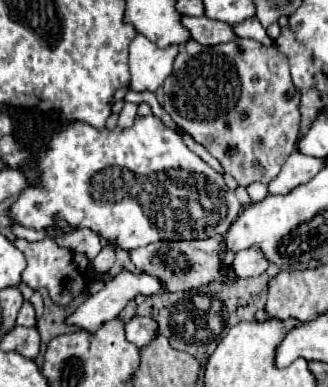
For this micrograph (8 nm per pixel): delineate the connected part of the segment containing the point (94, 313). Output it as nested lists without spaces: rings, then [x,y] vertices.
[[[121,270],[115,278],[107,280],[105,282],[105,288],[99,290],[97,294],[89,296],[85,300],[85,304],[81,304],[69,318],[67,322],[69,324],[75,324],[83,330],[89,330],[89,332],[95,332],[103,322],[107,320],[113,320],[117,318],[117,314],[127,306],[129,300],[133,300],[137,294],[143,294],[143,296],[155,296],[155,294],[161,294],[165,292],[165,284],[159,280],[159,278],[153,278],[151,274],[145,274],[145,272],[131,272],[131,270]]]

